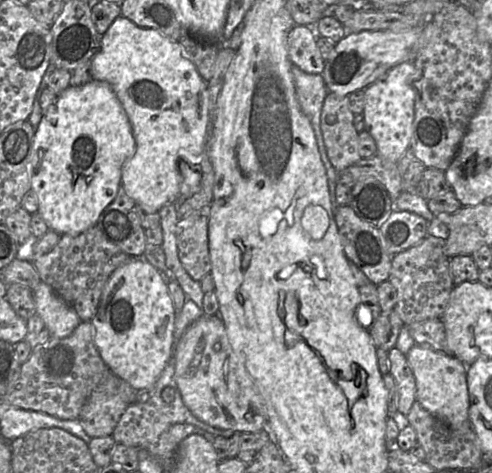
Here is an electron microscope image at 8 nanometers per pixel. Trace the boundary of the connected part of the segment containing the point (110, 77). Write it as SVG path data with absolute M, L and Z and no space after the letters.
M120 15L101 36L99 49L91 59L92 78L109 83L121 102L132 127L135 151L125 164L121 185L136 205L147 212L158 212L162 207L175 204L183 182L180 161L200 172L202 153L206 149L211 120L210 92L207 82L186 56L178 40L171 40L151 28L137 26Z

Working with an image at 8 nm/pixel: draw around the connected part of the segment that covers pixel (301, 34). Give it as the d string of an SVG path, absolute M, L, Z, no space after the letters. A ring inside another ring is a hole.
M295 24L287 37L292 64L307 73L322 74L325 67L325 60L316 41L319 35L317 25Z

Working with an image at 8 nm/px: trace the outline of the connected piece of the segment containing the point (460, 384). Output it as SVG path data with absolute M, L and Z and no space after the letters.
M415 344L409 350L406 358L416 380L416 400L452 430L459 432L471 430L466 380L467 366L453 355L447 355L419 344Z

